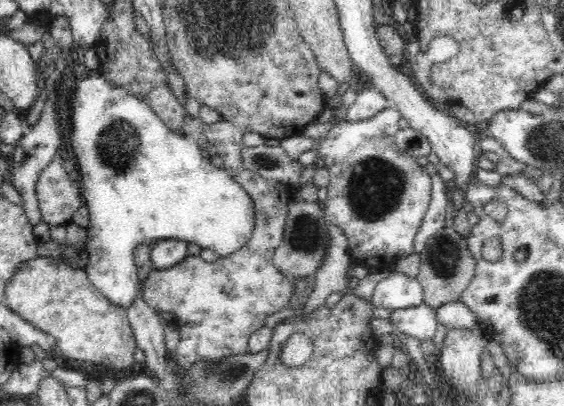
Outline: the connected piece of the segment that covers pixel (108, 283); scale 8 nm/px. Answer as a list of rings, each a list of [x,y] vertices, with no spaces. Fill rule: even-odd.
[[[91,71],[89,79],[76,81],[74,89],[70,89],[71,84],[66,84],[64,92],[64,105],[68,109],[69,126],[65,127],[69,130],[69,141],[71,141],[70,150],[73,153],[73,162],[75,167],[81,173],[81,188],[83,205],[89,209],[90,221],[87,231],[89,231],[89,241],[87,241],[87,251],[89,251],[89,263],[87,263],[87,275],[89,280],[96,289],[109,299],[109,302],[116,303],[117,306],[131,306],[138,297],[138,291],[141,287],[141,279],[139,278],[139,269],[135,265],[133,252],[136,247],[141,244],[151,242],[151,240],[177,240],[185,241],[186,244],[195,243],[202,249],[213,249],[217,252],[220,259],[235,255],[245,244],[249,243],[253,235],[253,227],[256,224],[256,214],[254,213],[253,201],[249,198],[248,191],[236,181],[235,178],[229,176],[222,168],[211,165],[210,159],[201,157],[203,150],[199,147],[198,141],[193,138],[187,139],[185,135],[177,135],[177,132],[170,130],[163,121],[154,115],[149,104],[140,100],[133,94],[109,84],[99,71]]]

